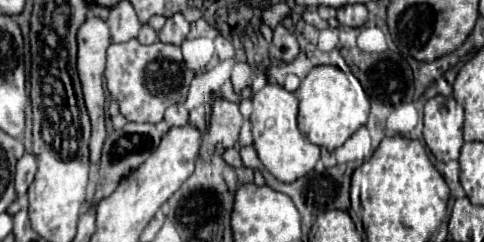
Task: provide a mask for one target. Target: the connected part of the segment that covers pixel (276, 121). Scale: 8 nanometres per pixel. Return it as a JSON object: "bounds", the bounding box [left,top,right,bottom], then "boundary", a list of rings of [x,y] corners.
{"bounds":[252,84,320,182],"boundary":[[[266,84],[258,94],[252,96],[252,136],[254,148],[258,152],[260,162],[264,168],[280,182],[294,182],[314,170],[316,162],[320,160],[320,148],[312,144],[296,126],[298,116],[298,100],[292,92],[284,90],[278,84]]]}

